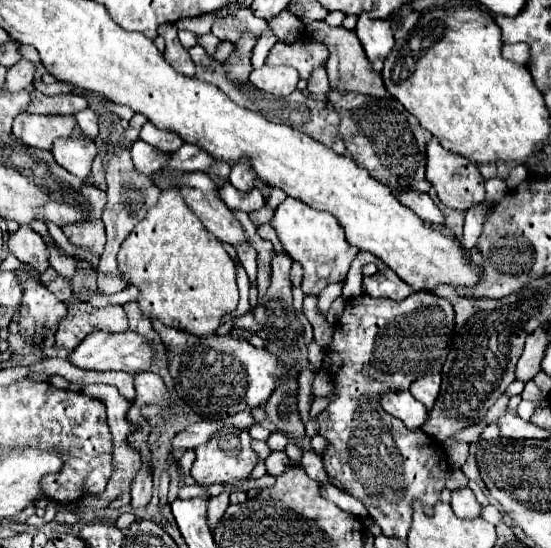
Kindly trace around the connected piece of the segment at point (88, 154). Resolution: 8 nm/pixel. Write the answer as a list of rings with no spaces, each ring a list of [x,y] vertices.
[[[58,138],[54,142],[52,154],[56,162],[66,168],[70,174],[78,178],[86,178],[90,174],[90,166],[98,154],[98,148],[92,138]]]

